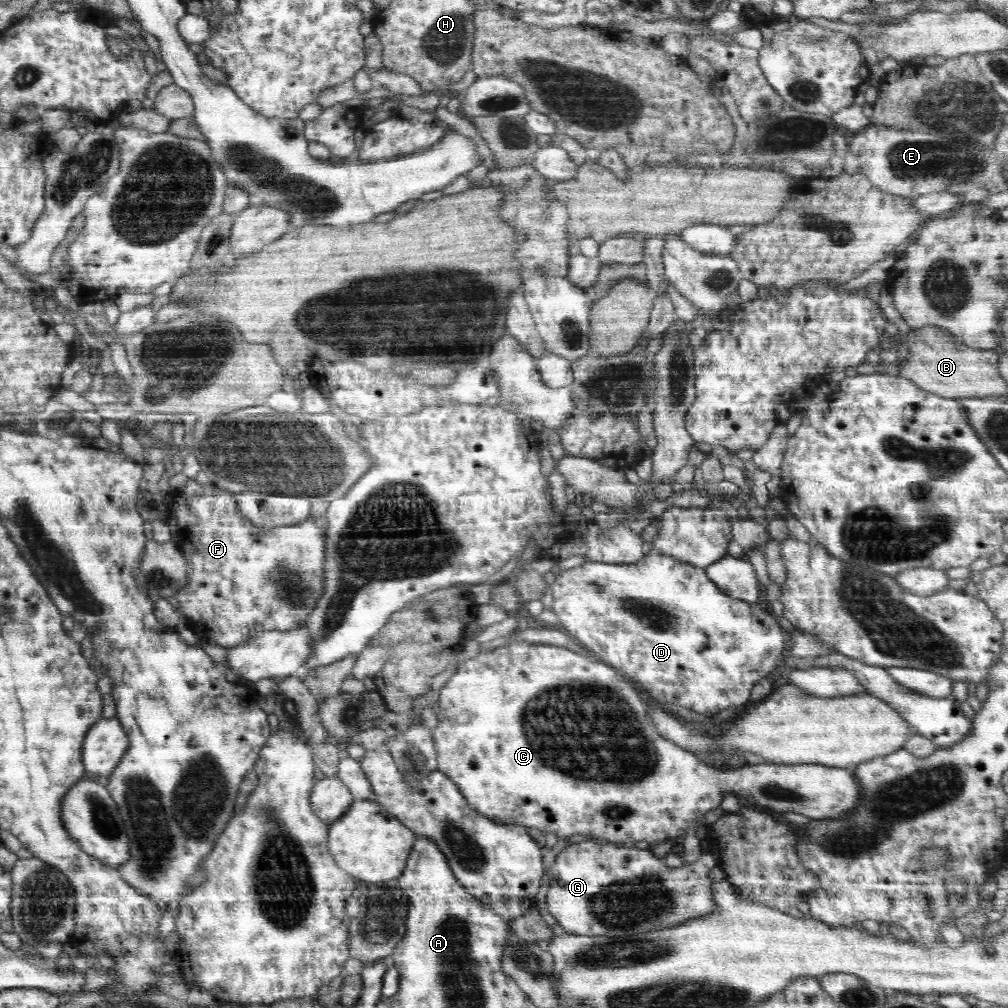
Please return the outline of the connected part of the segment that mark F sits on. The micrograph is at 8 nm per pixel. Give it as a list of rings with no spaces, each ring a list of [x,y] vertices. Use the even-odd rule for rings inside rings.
[[[189,479],[186,482],[186,486],[182,490],[176,490],[169,496],[169,503],[172,502],[172,497],[180,498],[180,496],[188,496],[186,504],[191,510],[192,514],[196,516],[196,524],[190,522],[186,527],[186,534],[188,538],[182,542],[184,548],[184,556],[188,559],[188,573],[189,584],[178,594],[176,599],[179,602],[179,610],[184,614],[184,621],[187,626],[191,628],[200,640],[206,640],[215,642],[225,648],[238,646],[242,642],[246,642],[250,638],[254,637],[257,633],[261,633],[267,630],[289,631],[293,628],[299,627],[302,623],[306,622],[310,613],[314,610],[318,599],[324,594],[324,569],[323,563],[326,560],[326,525],[324,522],[312,522],[312,520],[306,520],[306,522],[299,523],[298,525],[291,525],[286,527],[279,527],[273,530],[266,530],[250,523],[244,514],[240,512],[237,502],[233,497],[234,492],[229,490],[222,490],[213,483],[203,484],[197,483],[194,479]]]

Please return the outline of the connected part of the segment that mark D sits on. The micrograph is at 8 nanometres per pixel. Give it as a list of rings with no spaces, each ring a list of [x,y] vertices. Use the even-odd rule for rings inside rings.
[[[654,549],[634,564],[586,561],[560,572],[552,590],[554,601],[550,609],[558,617],[560,626],[594,653],[599,661],[618,668],[627,680],[633,681],[640,690],[648,692],[660,703],[676,704],[700,714],[716,714],[730,706],[746,704],[754,684],[768,677],[778,664],[785,662],[785,658],[826,656],[829,667],[851,672],[864,692],[886,702],[914,732],[929,738],[936,749],[960,742],[973,727],[973,721],[962,713],[959,703],[951,697],[932,698],[915,693],[896,682],[886,668],[869,666],[837,654],[822,639],[802,629],[794,627],[790,633],[778,623],[777,616],[770,609],[764,610],[759,603],[750,604],[726,596],[709,580],[705,568],[694,567]]]

